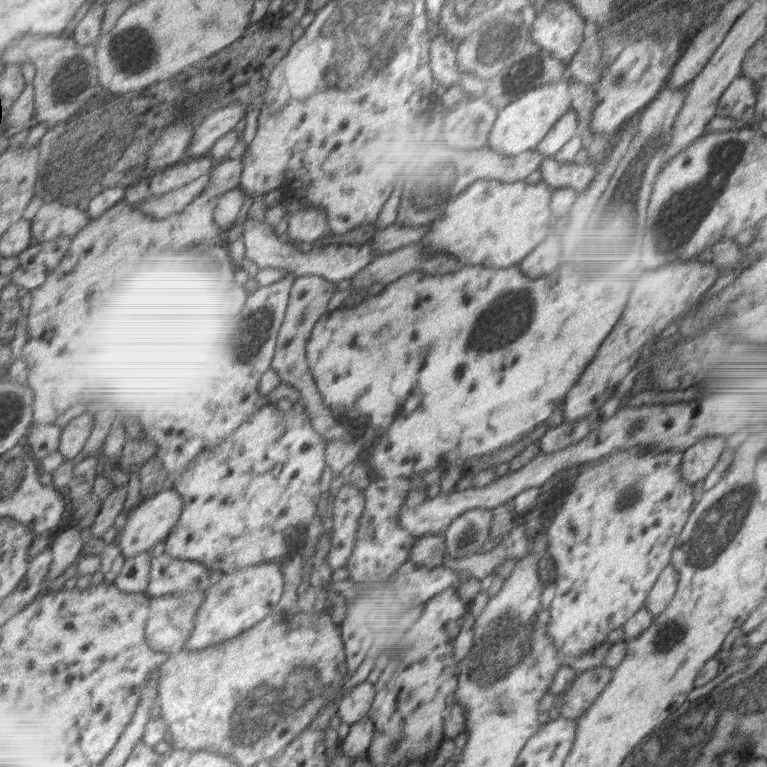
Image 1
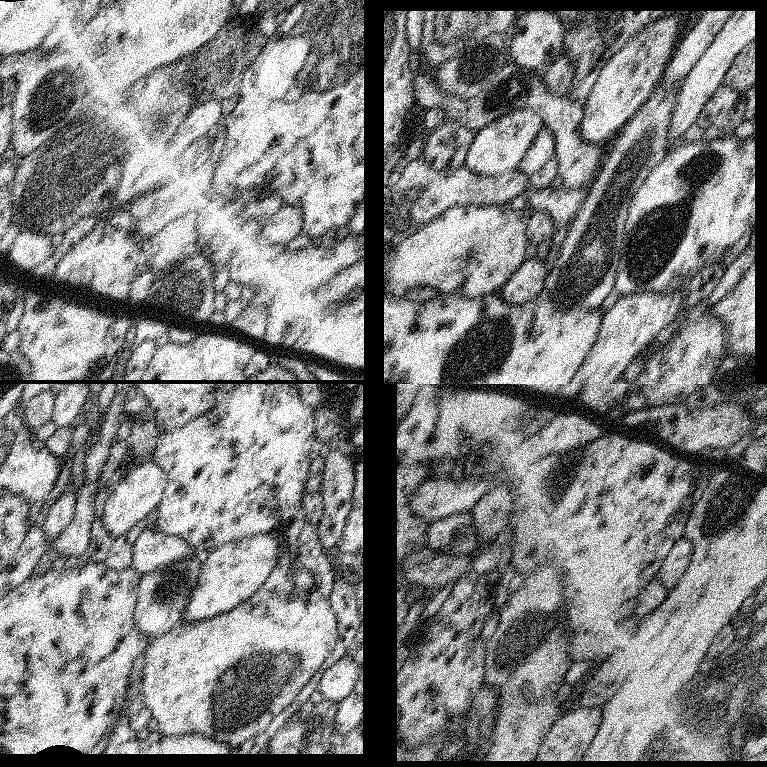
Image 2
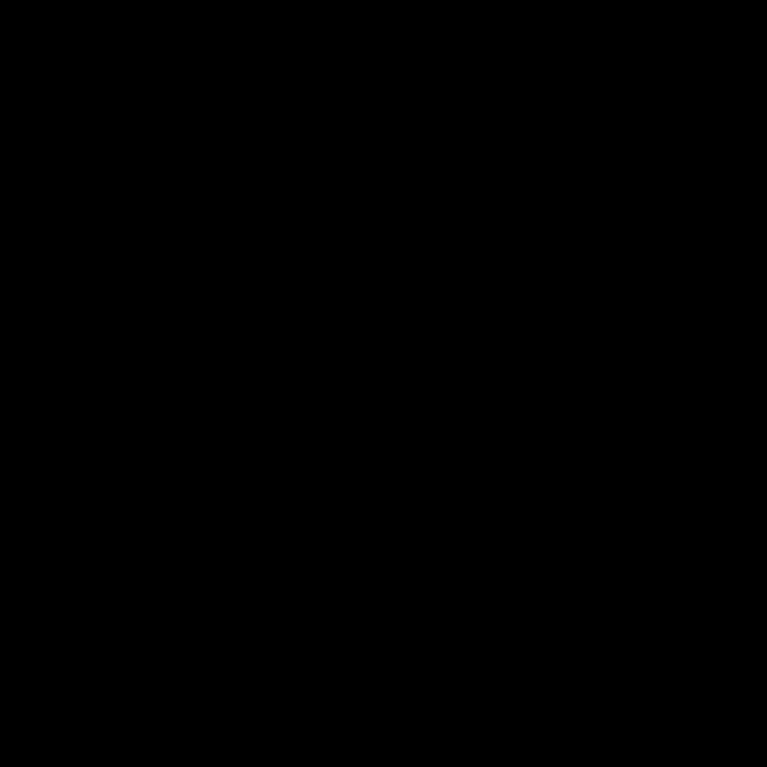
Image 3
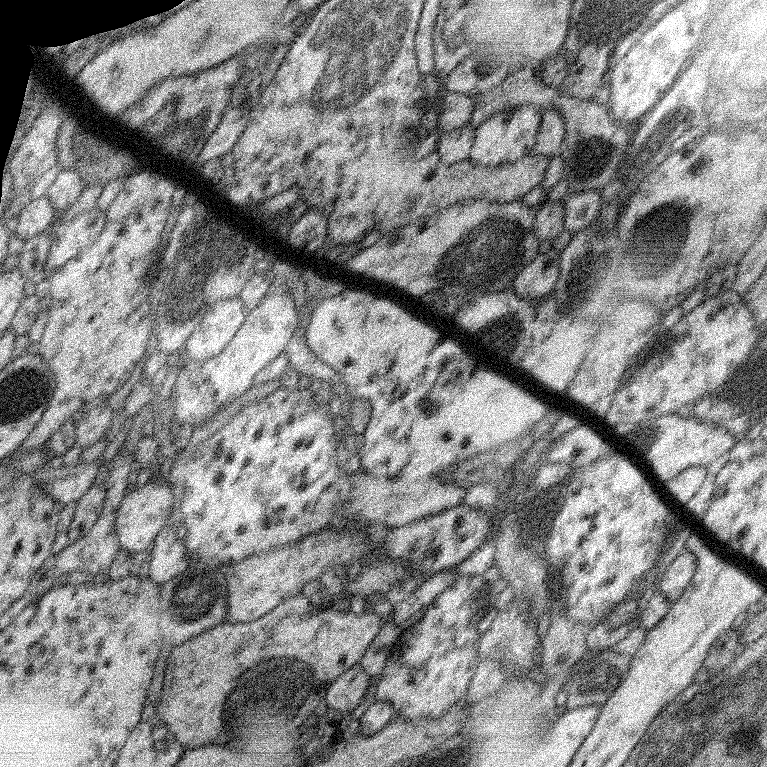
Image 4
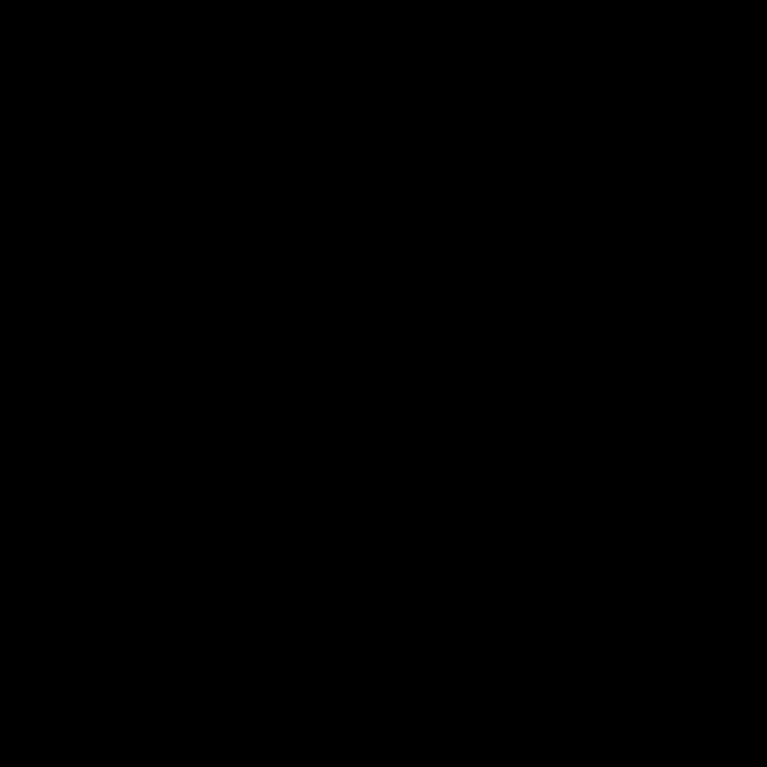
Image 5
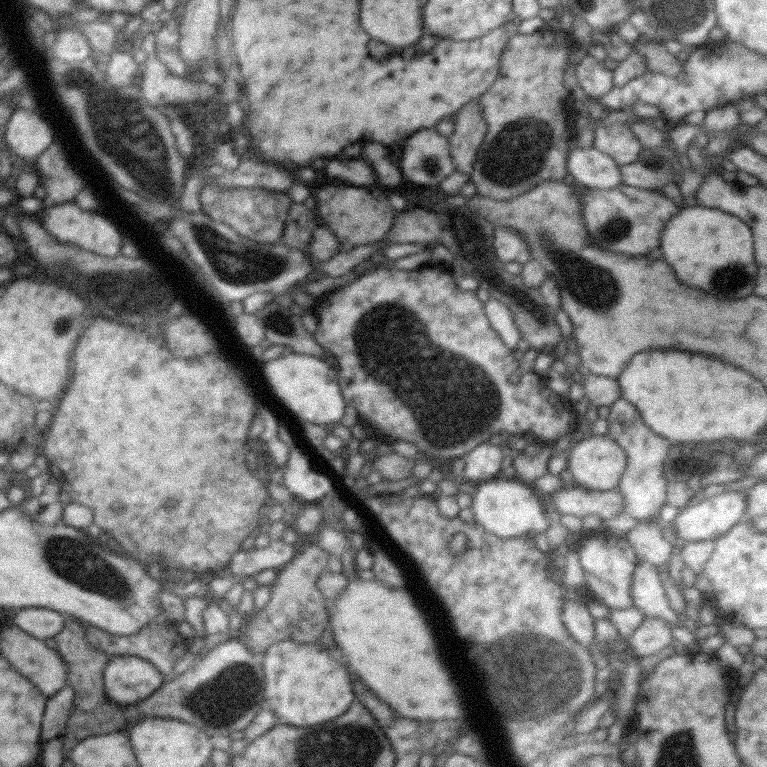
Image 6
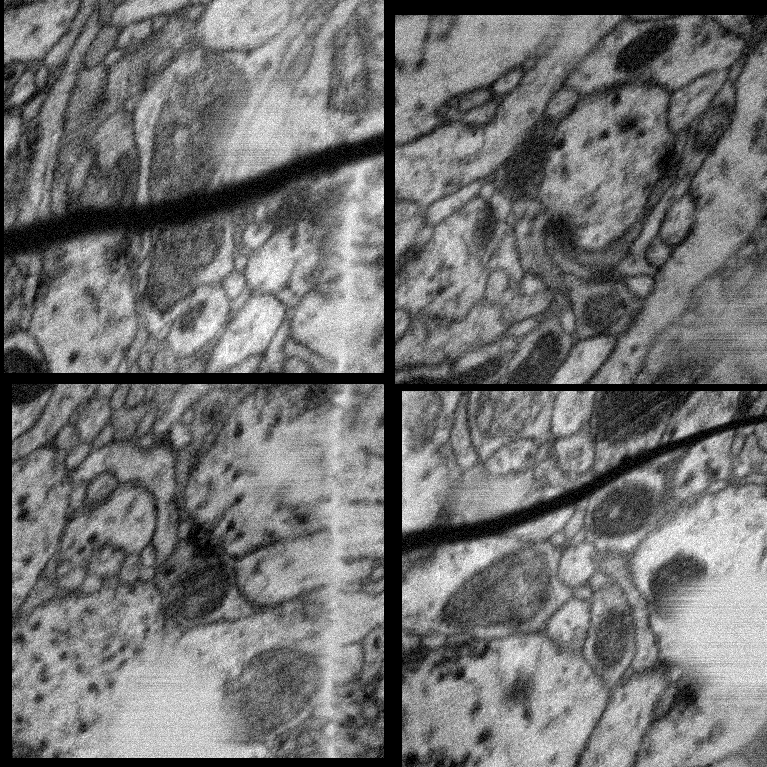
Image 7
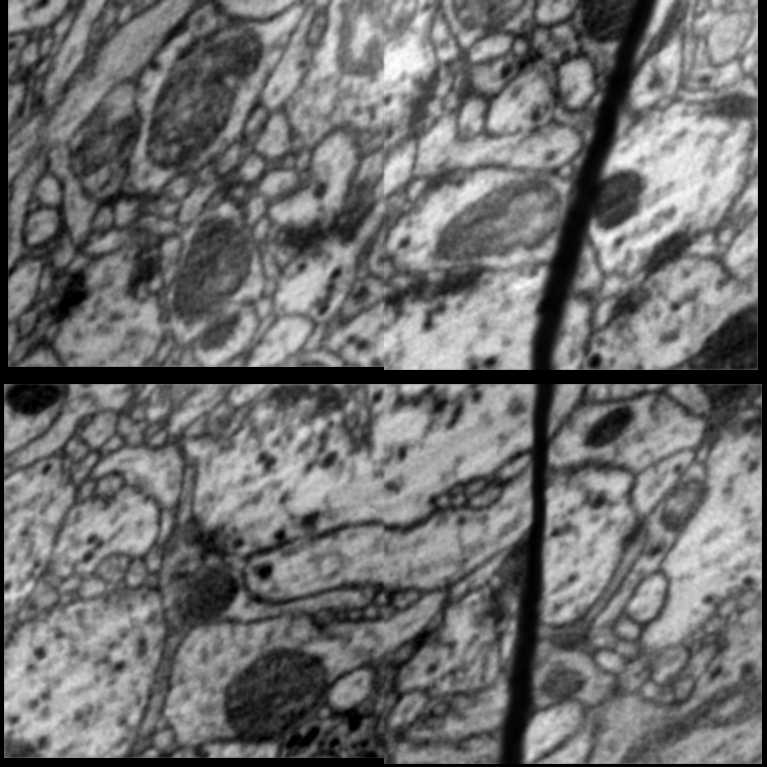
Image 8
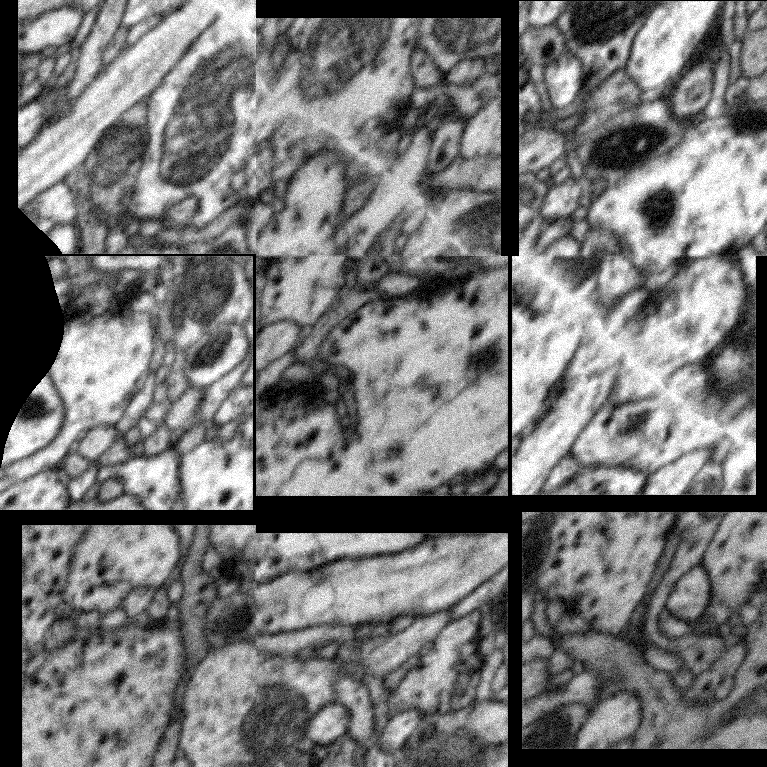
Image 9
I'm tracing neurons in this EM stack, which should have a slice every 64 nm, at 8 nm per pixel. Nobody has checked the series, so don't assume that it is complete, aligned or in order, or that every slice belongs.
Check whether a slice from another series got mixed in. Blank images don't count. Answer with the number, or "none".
6

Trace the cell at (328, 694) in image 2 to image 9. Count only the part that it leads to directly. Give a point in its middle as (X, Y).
(332, 721)

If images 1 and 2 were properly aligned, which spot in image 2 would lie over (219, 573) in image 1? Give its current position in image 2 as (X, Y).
(207, 549)

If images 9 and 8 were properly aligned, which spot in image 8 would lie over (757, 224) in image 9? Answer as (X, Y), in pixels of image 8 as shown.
(718, 210)

